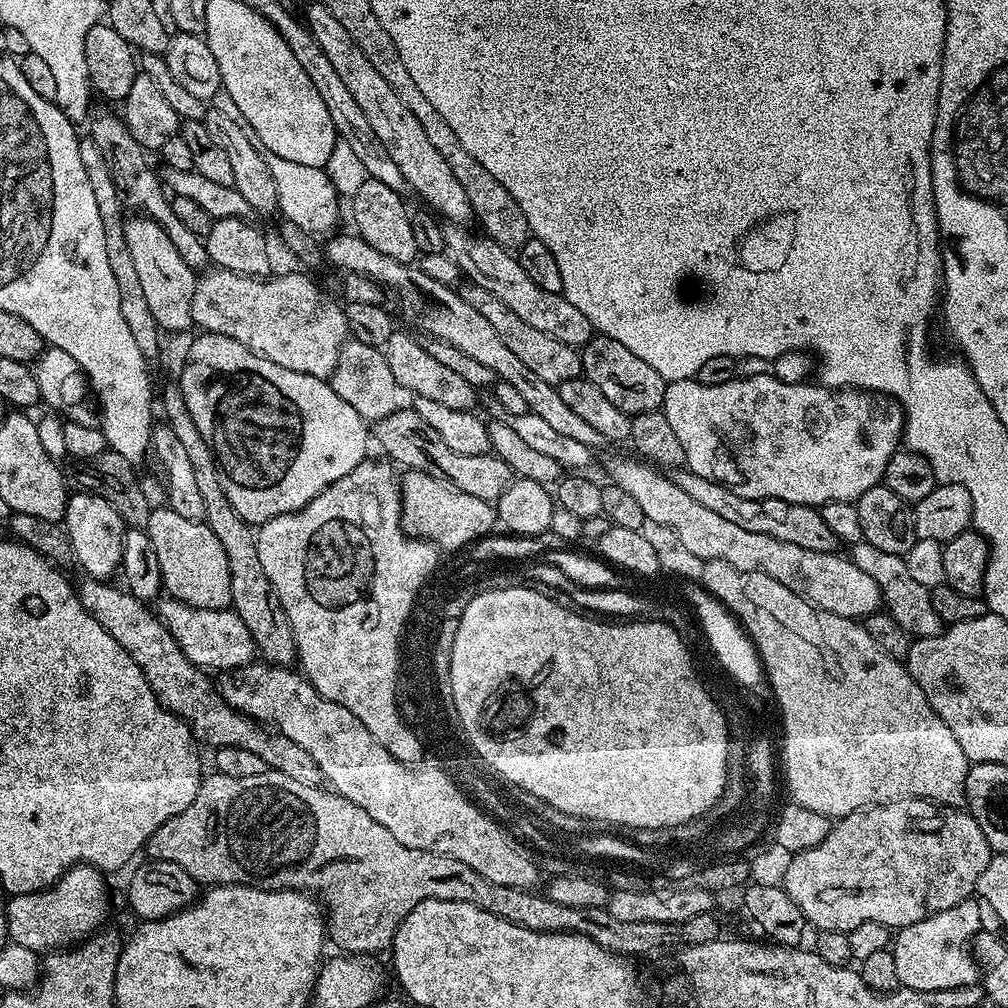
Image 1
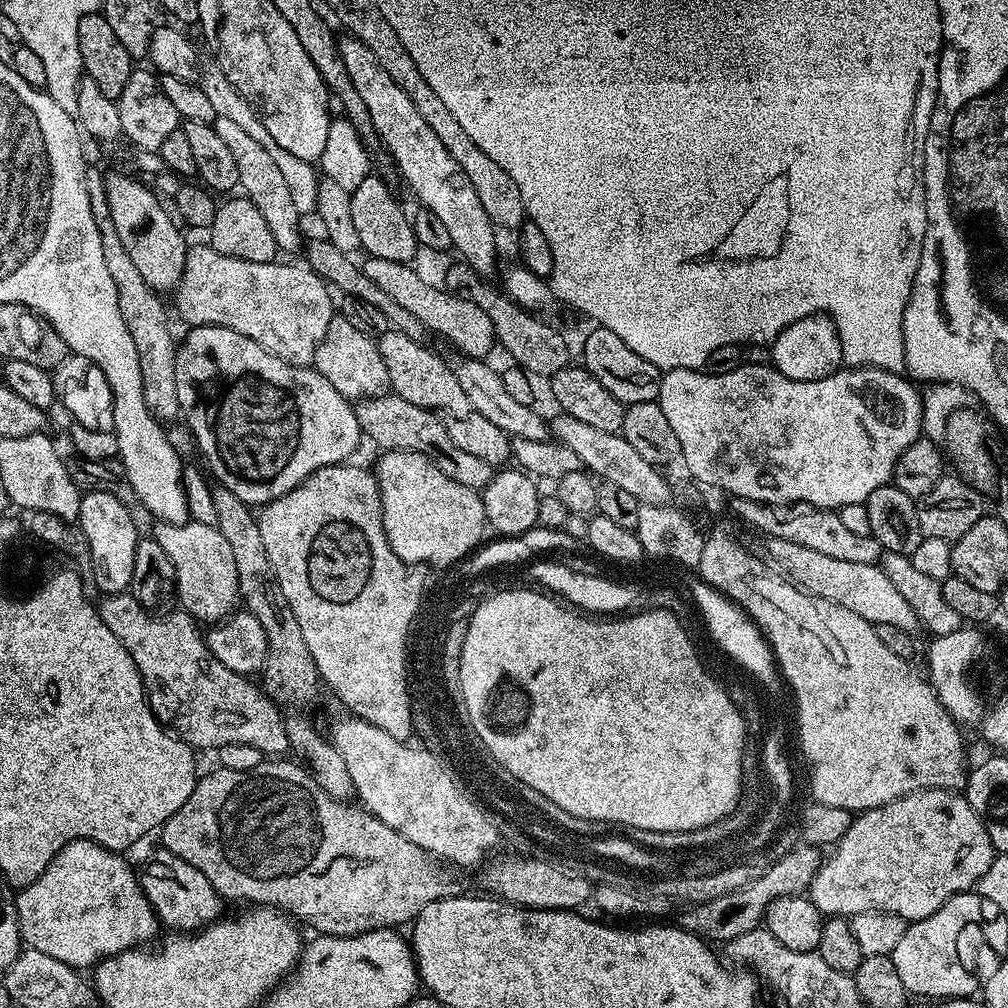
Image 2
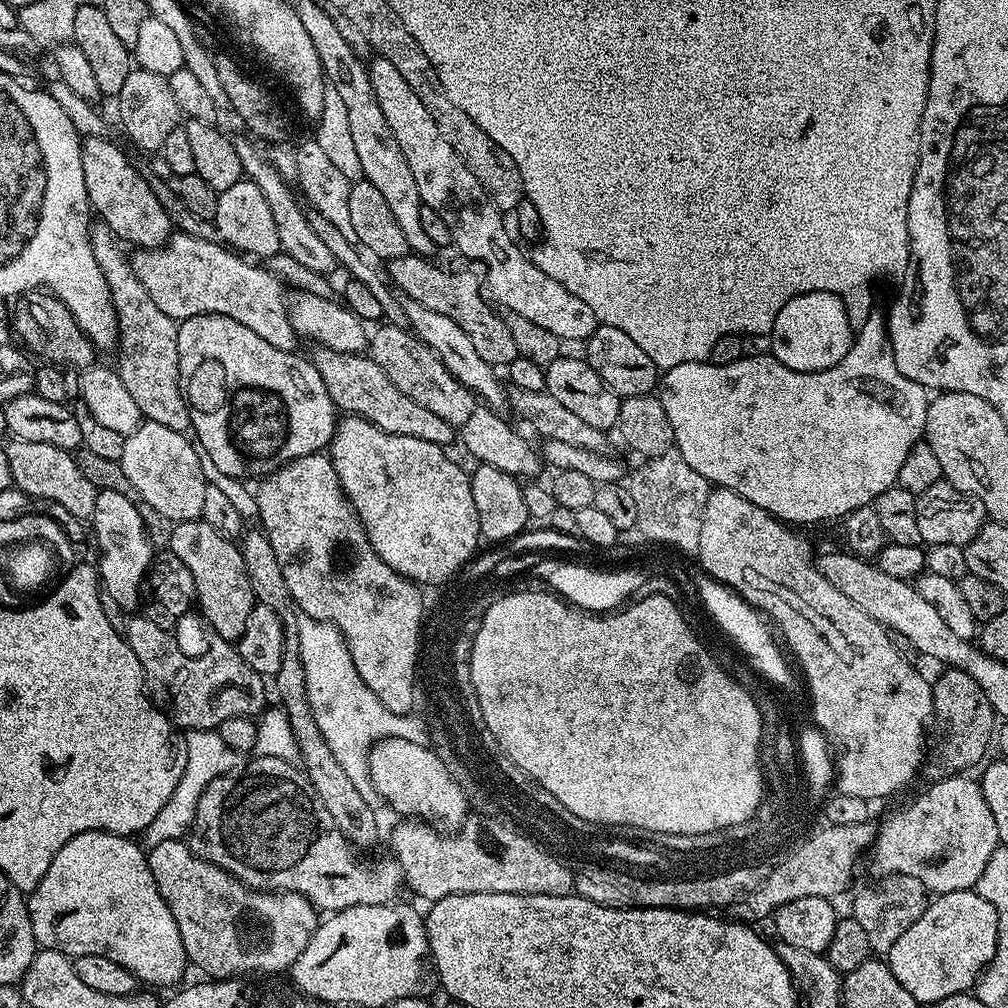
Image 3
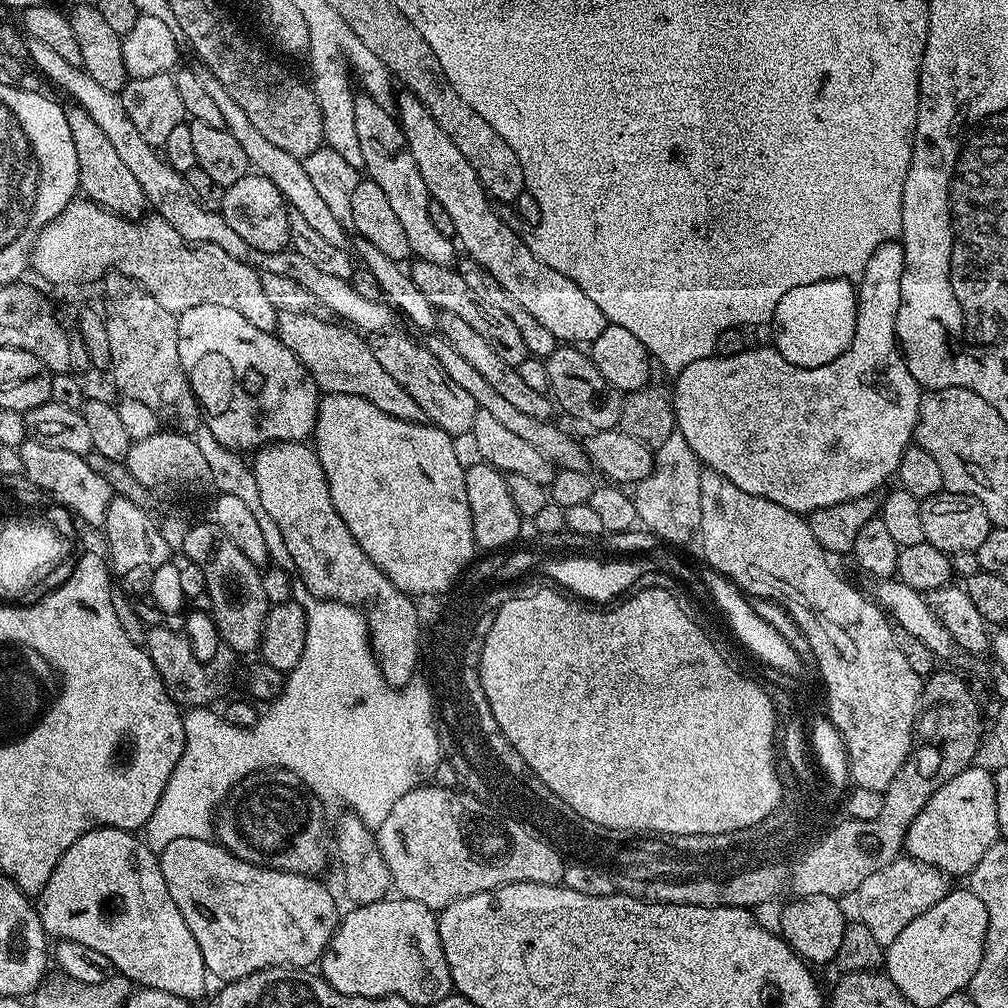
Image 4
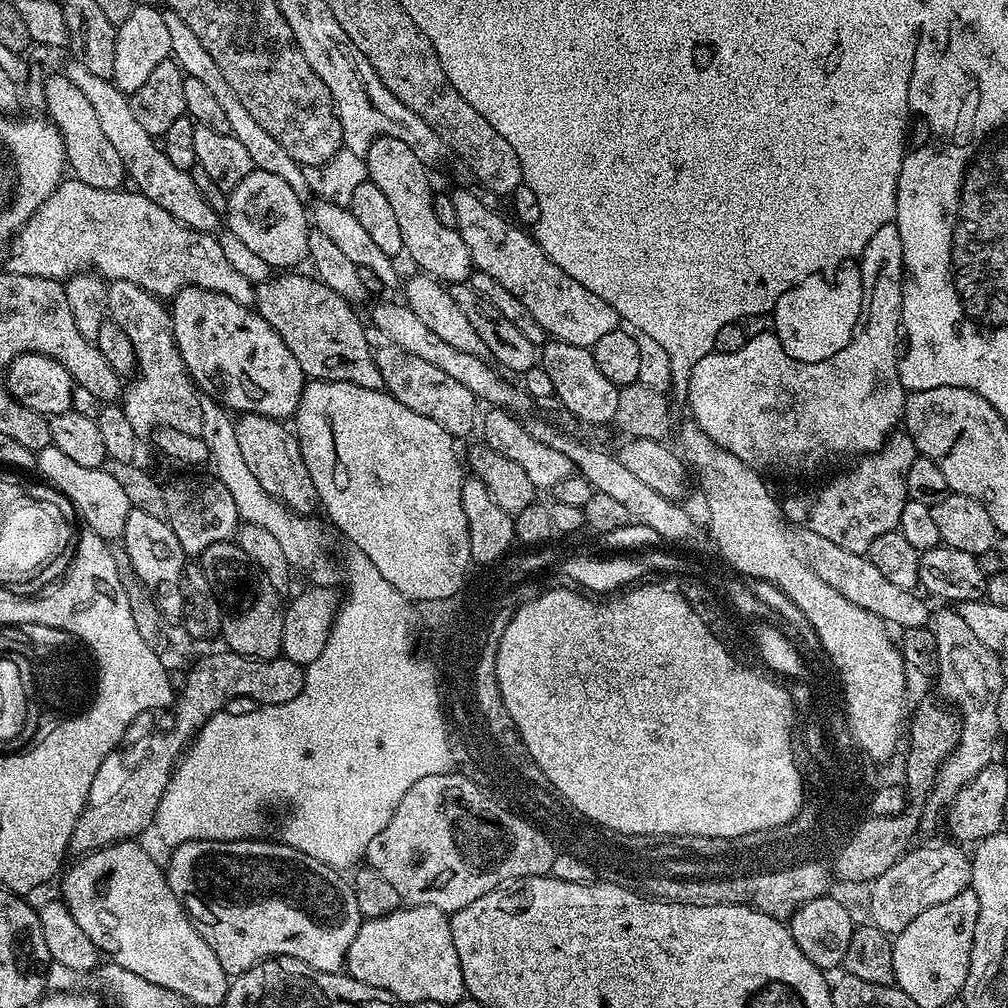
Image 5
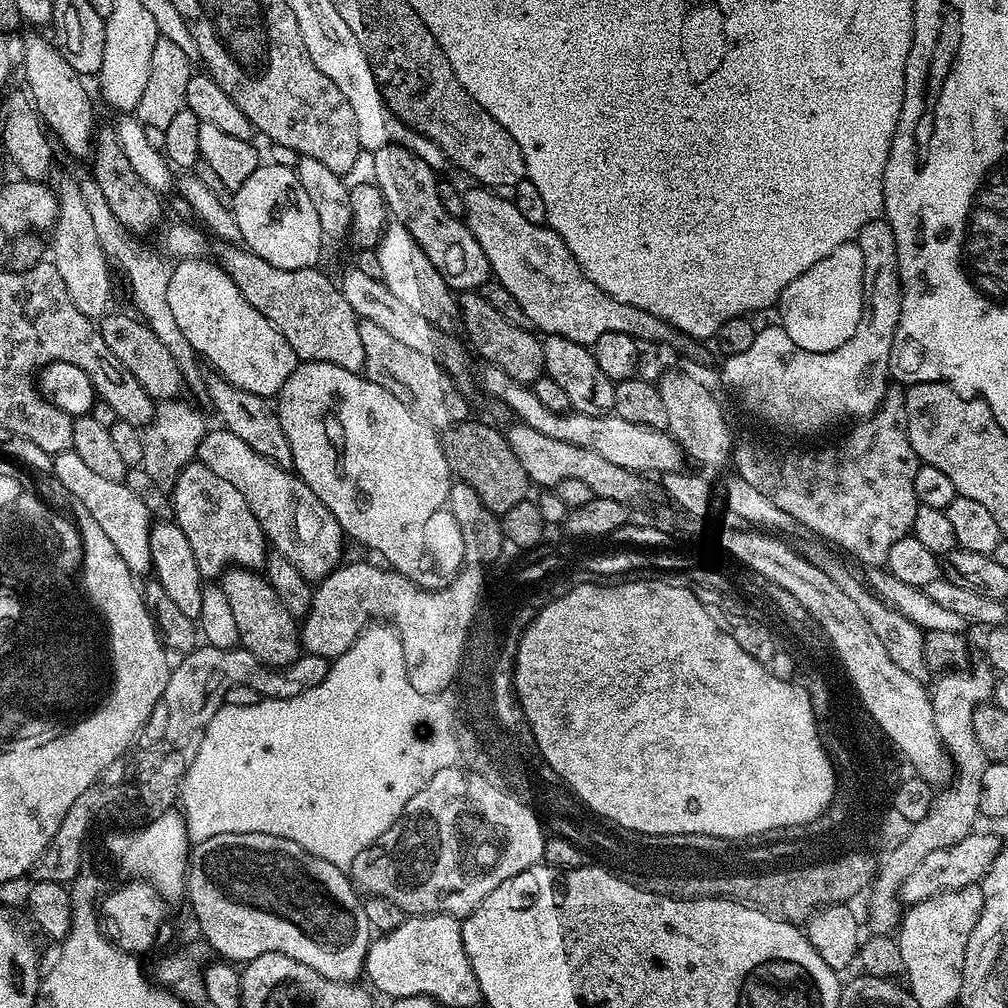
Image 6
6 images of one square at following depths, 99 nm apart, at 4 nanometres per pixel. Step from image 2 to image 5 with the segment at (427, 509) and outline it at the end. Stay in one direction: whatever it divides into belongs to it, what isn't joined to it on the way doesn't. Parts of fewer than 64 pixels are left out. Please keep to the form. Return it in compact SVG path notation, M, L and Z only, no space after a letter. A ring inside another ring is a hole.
M309 379L302 390L302 398L298 402L294 417L294 431L298 446L302 450L302 462L306 462L306 470L310 470L310 482L314 482L319 507L321 509L324 507L325 514L336 523L337 530L349 540L347 543L351 547L357 548L362 554L366 554L366 558L370 558L370 562L374 562L374 570L378 574L382 574L382 578L386 578L386 582L390 582L390 586L394 586L394 590L398 590L398 594L402 594L409 602L450 598L452 596L450 582L456 582L458 576L450 578L452 570L446 572L448 558L444 554L444 548L446 548L444 534L468 534L466 510L462 510L462 486L466 476L465 473L460 473L462 460L461 457L460 460L456 457L456 448L452 445L455 444L453 436L446 430L442 430L442 426L438 426L438 422L434 422L434 418L426 418L426 414L414 414L414 410L410 410L410 406L402 406L402 402L398 402L394 397L388 395L387 391L358 386L354 382L345 380L314 379Z

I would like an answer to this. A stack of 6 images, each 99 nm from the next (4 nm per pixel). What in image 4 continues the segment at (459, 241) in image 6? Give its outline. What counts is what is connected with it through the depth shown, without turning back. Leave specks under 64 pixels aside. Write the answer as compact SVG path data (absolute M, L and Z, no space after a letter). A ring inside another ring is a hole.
M367 94L356 96L354 126L358 130L358 146L362 146L363 171L367 179L382 186L382 194L386 194L398 223L404 227L412 256L418 260L436 262L438 266L449 266L453 263L456 252L458 253L457 245L453 237L440 233L434 227L434 222L430 222L430 197L426 182L422 182L418 162L414 162L408 152L408 145L404 143L404 131L400 128L399 119L391 111L388 113L380 104L383 103L379 99Z

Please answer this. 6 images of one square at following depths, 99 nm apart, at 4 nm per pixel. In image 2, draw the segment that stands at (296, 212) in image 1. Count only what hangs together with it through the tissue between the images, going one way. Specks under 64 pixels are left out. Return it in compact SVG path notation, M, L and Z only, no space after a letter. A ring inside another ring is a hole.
M214 62L209 63L209 68L207 65L201 71L198 83L201 90L206 94L210 106L214 106L217 116L230 118L241 129L246 130L247 134L250 134L270 154L271 158L274 158L275 165L278 166L283 175L283 181L286 182L286 194L290 198L293 210L301 214L315 213L319 188L317 169L309 161L294 158L294 154L282 150L282 146L278 146L278 142L274 142L274 138L270 138L270 134L266 134L266 126L260 113L238 94L238 90L234 90L234 86L230 86L230 78L226 78L226 74L222 74L222 70Z

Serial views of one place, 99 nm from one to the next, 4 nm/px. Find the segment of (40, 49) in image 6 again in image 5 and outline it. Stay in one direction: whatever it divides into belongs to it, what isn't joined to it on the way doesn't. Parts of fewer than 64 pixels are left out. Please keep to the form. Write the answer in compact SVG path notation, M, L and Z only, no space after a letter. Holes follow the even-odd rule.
M64 74L48 76L44 80L44 108L47 119L58 130L64 143L64 158L71 175L75 179L86 182L86 186L94 186L98 190L117 190L125 183L126 175L121 158L118 158L109 139L97 121L97 115L89 99L74 86Z

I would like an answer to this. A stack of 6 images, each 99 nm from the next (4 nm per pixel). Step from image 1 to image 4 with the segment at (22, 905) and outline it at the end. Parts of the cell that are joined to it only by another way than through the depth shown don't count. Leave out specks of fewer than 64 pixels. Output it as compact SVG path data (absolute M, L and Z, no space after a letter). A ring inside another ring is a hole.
M95 828L86 834L82 834L82 838L78 838L78 842L74 842L74 846L70 846L70 850L66 850L66 854L62 854L58 866L54 866L54 870L50 874L50 882L46 882L43 892L39 893L40 921L49 937L80 942L82 946L90 946L90 950L98 950L98 954L102 954L102 958L106 958L109 965L119 975L130 980L133 985L153 988L154 990L166 990L166 994L178 994L183 1000L195 1002L204 992L206 969L202 958L202 950L198 950L198 942L194 942L194 934L190 934L190 926L186 926L186 918L182 918L178 906L174 906L174 898L170 898L170 890L166 890L166 878L162 878L157 853L149 848L141 837L140 840L138 837L139 835L121 828Z

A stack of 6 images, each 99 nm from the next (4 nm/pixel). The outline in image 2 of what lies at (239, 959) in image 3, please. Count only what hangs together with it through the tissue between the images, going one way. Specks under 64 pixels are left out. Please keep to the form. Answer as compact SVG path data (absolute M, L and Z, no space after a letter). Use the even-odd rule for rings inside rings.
M156 850L149 858L148 865L139 869L138 875L146 898L156 911L156 919L165 929L176 934L192 934L221 919L223 912L220 911L226 907L225 901L214 890L214 886L210 886L206 874L190 866L190 862L182 862L182 858L174 854Z

